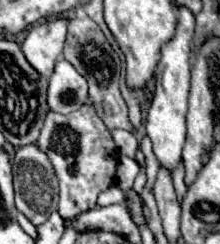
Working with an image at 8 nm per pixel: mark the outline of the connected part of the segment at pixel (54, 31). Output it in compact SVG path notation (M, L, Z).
M51 18L37 22L29 28L23 42L23 54L39 74L49 78L53 74L55 62L63 52L67 38L69 18Z

